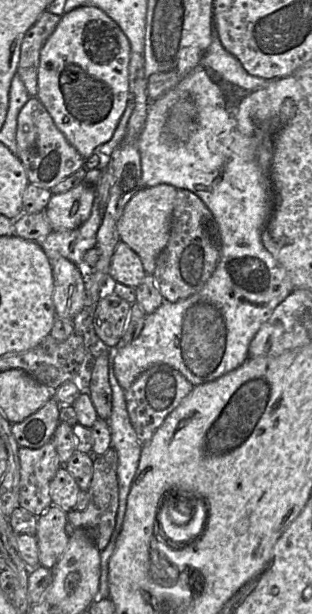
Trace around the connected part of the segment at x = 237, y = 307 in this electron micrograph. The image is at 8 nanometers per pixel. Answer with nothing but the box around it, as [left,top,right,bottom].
[99,16,294,597]

